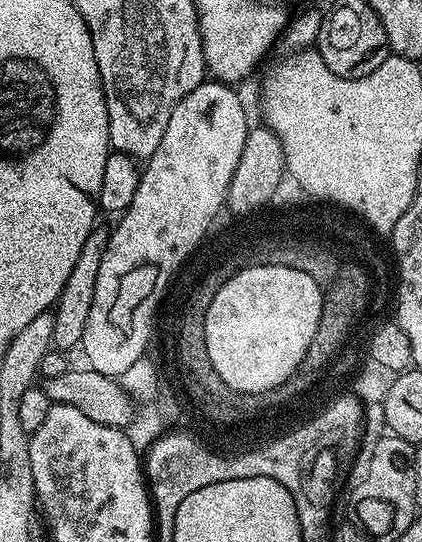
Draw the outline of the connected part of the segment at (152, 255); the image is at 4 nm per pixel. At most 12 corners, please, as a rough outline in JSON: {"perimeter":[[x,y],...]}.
{"perimeter":[[230,84],[171,109],[109,231],[79,344],[146,358],[172,264],[229,183],[249,119]]}

